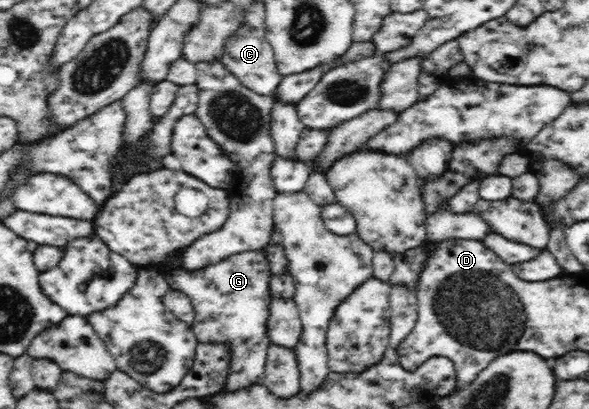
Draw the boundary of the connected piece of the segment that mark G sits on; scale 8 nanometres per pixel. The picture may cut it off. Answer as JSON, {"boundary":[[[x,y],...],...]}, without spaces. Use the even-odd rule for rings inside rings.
{"boundary":[[[246,251],[225,257],[222,262],[204,266],[196,271],[172,268],[167,282],[174,290],[191,298],[194,320],[191,330],[202,344],[228,342],[232,358],[230,372],[223,392],[236,392],[256,385],[264,376],[267,350],[271,345],[266,322],[269,316],[271,276],[270,261],[264,251]]]}

